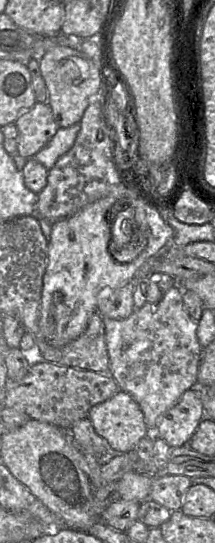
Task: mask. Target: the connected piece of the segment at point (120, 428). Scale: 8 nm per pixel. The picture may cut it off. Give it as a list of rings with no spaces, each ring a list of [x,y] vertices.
[[[121,390],[91,407],[88,418],[114,452],[134,453],[138,442],[151,433],[138,403]]]

